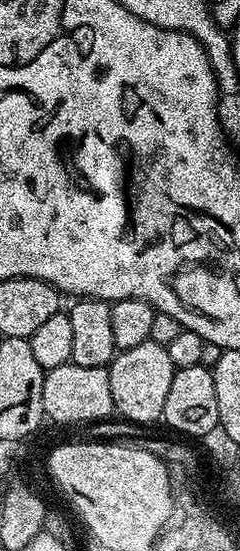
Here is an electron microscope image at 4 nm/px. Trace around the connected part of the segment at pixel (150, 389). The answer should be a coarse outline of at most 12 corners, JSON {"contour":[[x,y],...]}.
{"contour":[[153,341],[107,366],[115,412],[148,425],[164,415],[176,369]]}

